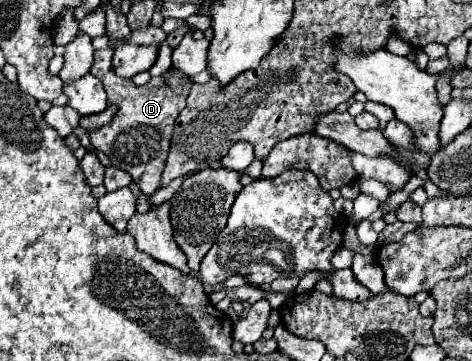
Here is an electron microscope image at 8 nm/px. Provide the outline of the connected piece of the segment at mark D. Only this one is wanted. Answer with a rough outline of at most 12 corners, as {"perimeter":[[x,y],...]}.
{"perimeter":[[114,48],[95,50],[90,74],[118,114],[90,132],[96,150],[160,188],[188,76],[144,86],[114,74]]}

